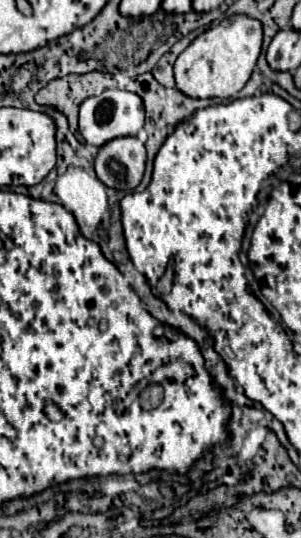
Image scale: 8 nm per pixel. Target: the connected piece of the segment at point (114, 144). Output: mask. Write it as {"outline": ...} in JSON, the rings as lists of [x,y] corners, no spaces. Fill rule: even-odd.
{"outline":[[[121,136],[105,142],[95,156],[95,172],[105,186],[133,190],[145,172],[145,148],[137,136]]]}

